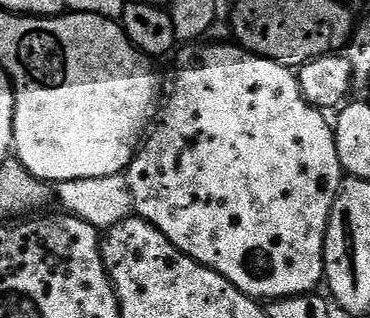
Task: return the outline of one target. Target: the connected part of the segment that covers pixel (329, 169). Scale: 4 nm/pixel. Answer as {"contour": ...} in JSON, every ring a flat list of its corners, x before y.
{"contour":[[237,44,202,46,179,68,178,75,174,78,174,91,170,94,170,103,167,104,166,111,164,110,165,106,156,125,149,131,144,145,130,161,130,169,124,174,134,197,137,217,145,222,151,222,181,254,187,254,201,266,220,272,220,276,228,279,237,290,244,292,249,298,277,300,295,298,301,294,317,291,318,282,320,286,324,278,322,253,326,239,326,225,334,202,338,199,338,191,344,185,344,171,340,164,340,156,336,152,331,119,326,119,329,117,304,96,298,83,297,73,291,67,282,66,271,58,262,58,258,54,243,50]]}

